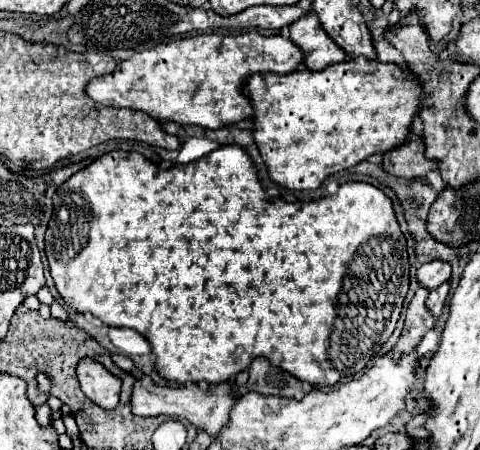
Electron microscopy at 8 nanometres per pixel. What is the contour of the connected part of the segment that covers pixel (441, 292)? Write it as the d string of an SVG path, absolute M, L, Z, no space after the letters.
M442 283L438 289L432 289L432 291L430 291L430 295L428 295L428 299L426 299L426 307L428 307L428 311L430 311L434 317L438 317L438 315L442 313L444 301L446 301L448 293L450 293L450 283Z

